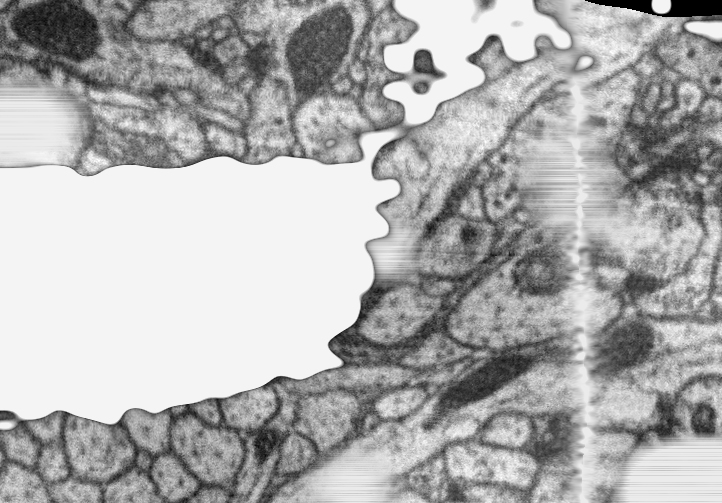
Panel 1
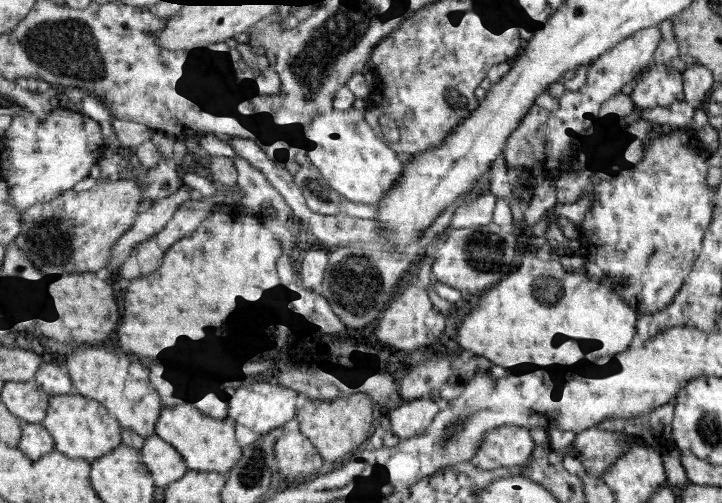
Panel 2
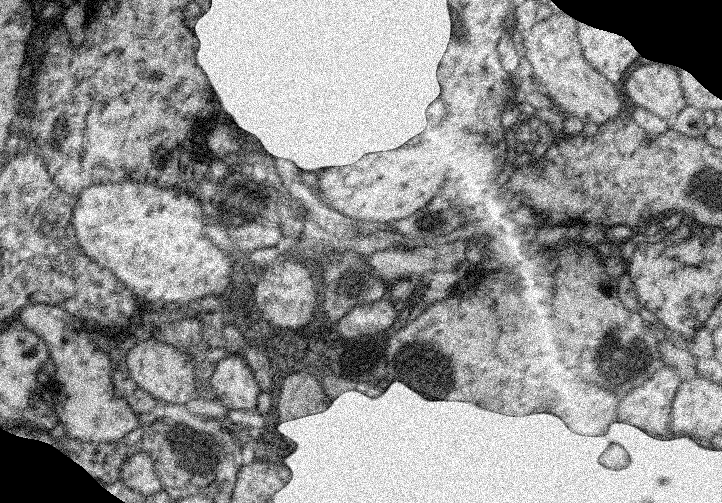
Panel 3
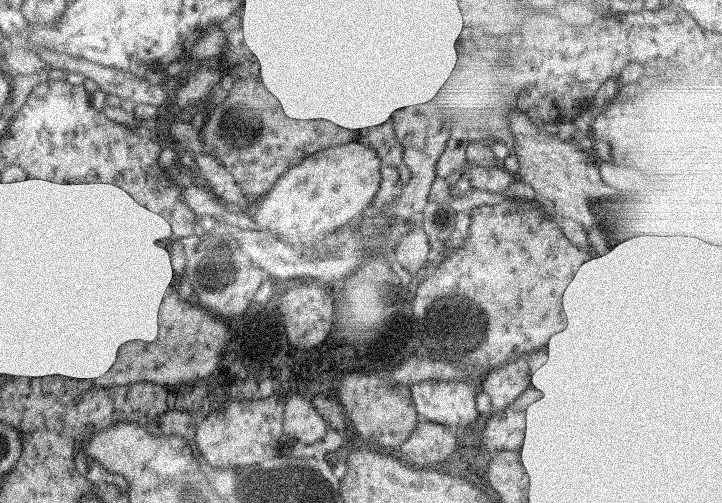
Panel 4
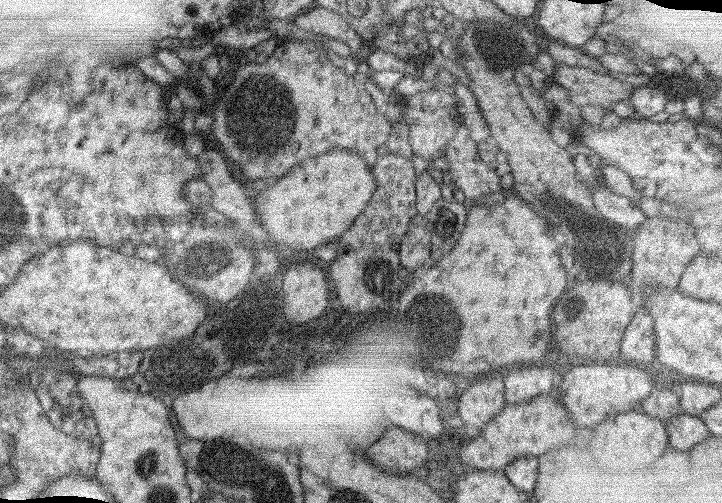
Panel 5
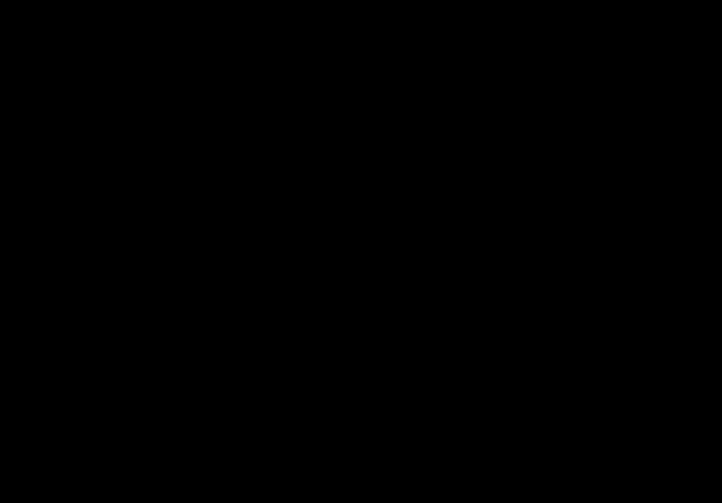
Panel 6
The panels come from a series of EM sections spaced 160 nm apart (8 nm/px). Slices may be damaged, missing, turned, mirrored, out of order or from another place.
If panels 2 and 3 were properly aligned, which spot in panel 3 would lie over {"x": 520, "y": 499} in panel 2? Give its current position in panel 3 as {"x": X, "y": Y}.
{"x": 112, "y": 409}

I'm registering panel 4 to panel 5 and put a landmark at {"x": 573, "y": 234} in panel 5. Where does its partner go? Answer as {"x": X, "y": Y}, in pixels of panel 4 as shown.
{"x": 575, "y": 213}

